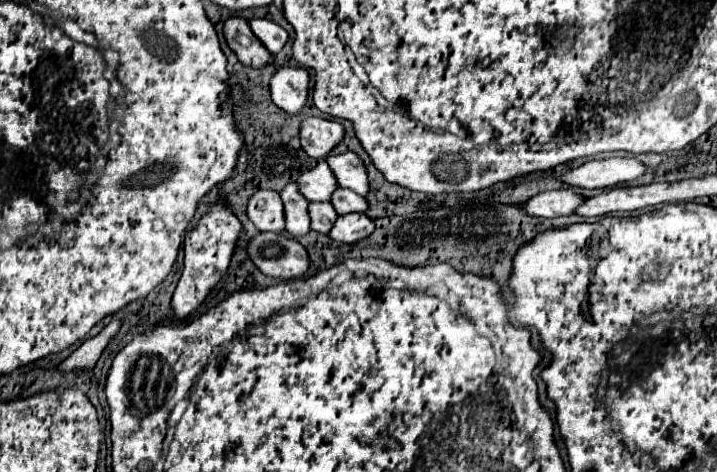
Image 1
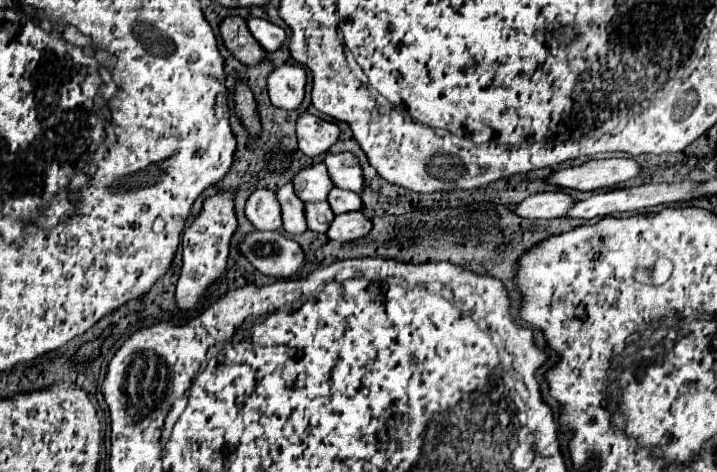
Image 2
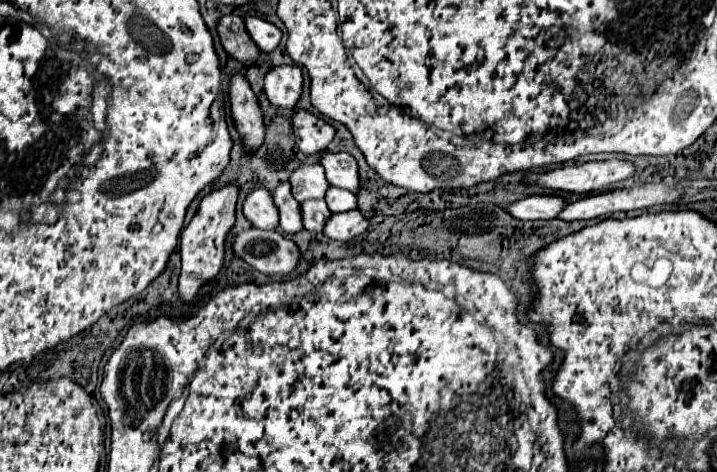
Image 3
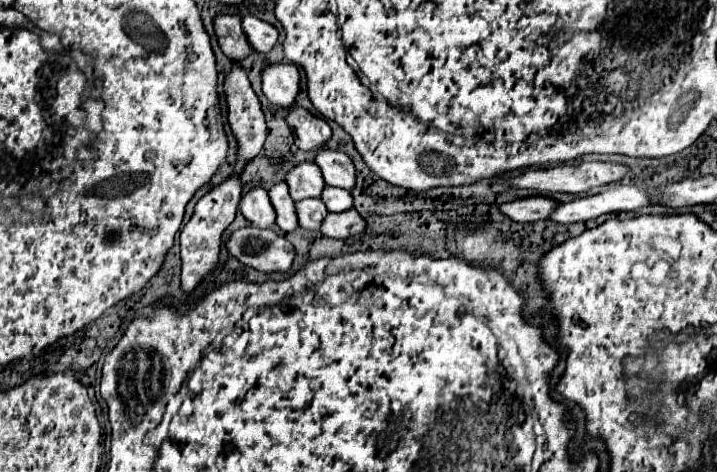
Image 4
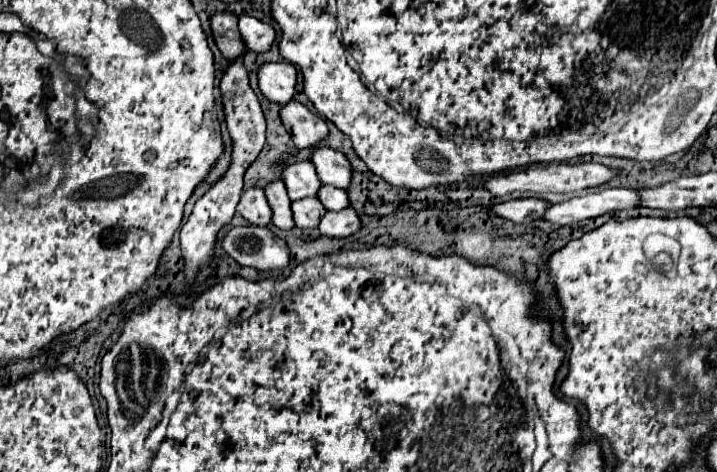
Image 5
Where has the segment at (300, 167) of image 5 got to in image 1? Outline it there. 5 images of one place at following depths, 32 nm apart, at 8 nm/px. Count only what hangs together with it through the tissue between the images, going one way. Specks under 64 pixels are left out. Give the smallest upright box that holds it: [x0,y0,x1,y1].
[296,160,338,202]

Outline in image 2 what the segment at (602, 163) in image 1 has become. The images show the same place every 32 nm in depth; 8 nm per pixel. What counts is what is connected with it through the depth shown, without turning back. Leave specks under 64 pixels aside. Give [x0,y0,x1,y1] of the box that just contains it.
[546,158,640,190]

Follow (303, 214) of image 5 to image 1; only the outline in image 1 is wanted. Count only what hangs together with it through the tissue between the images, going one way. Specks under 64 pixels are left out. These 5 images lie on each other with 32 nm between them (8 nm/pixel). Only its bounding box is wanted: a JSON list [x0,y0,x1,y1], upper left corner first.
[308,202,338,234]

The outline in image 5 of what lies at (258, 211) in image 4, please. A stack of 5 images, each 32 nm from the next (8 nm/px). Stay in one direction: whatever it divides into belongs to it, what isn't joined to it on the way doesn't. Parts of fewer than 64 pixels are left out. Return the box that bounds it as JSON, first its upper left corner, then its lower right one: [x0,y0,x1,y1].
[236,188,272,226]

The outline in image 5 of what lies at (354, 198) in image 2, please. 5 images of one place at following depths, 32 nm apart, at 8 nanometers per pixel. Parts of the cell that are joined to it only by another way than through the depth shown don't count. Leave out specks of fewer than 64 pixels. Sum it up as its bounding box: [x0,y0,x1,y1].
[318,186,350,212]

